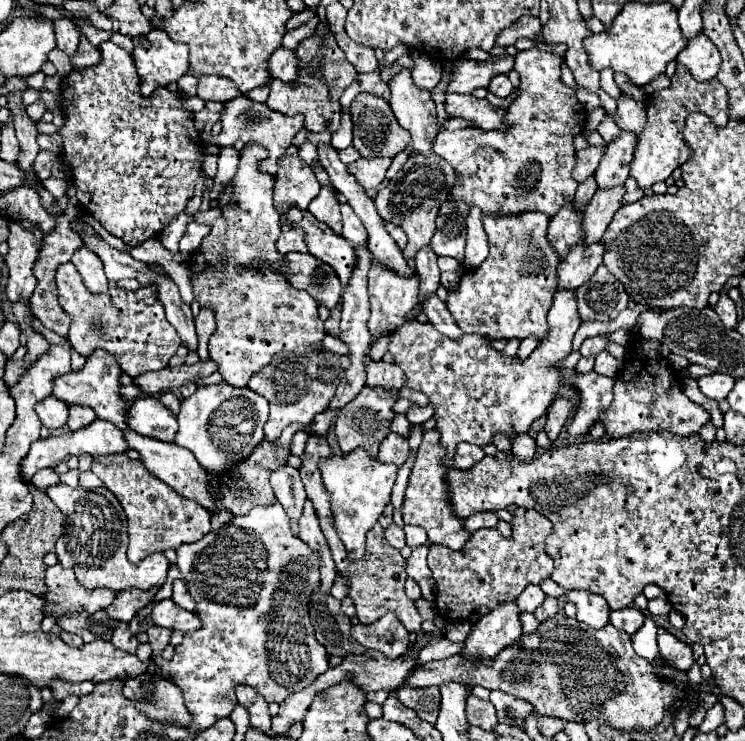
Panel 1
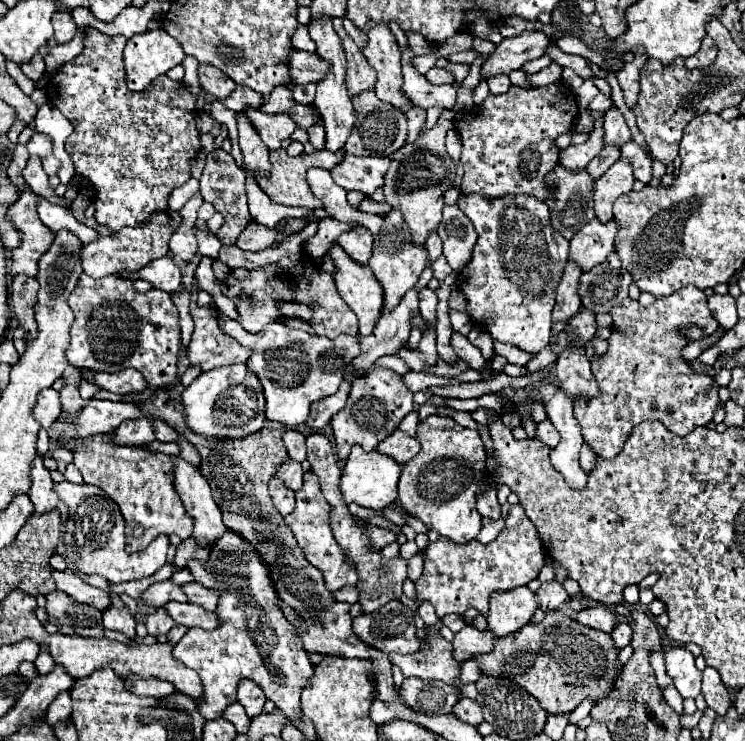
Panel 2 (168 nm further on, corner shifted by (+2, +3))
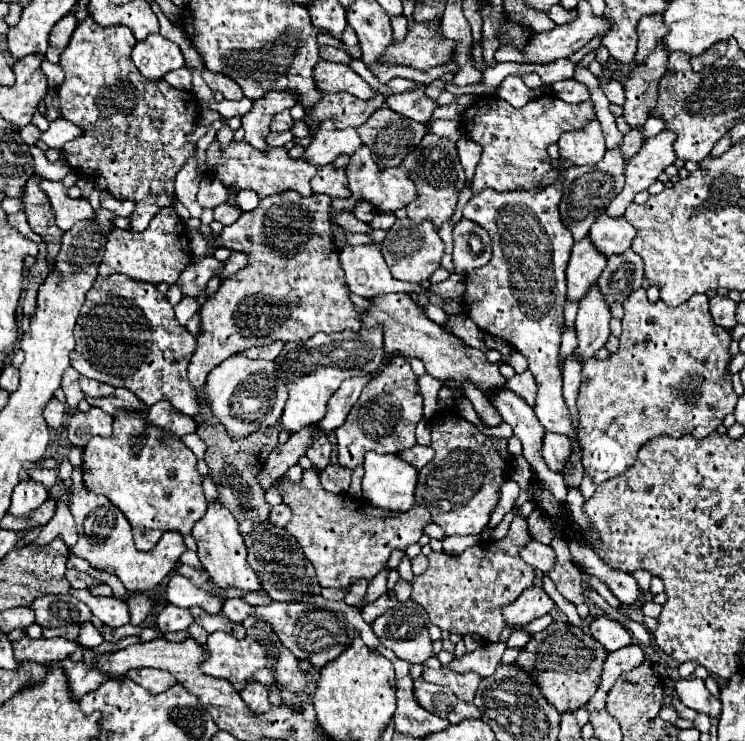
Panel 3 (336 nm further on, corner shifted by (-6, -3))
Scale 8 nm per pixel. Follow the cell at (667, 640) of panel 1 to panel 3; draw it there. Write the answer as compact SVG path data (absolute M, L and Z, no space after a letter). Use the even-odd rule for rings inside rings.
M681 677L675 681L675 691L683 705L693 707L697 713L707 713L709 717L719 717L721 701L707 691L703 679Z

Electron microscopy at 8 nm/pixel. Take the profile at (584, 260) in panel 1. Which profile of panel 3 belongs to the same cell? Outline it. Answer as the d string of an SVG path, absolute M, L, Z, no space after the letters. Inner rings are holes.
M601 215L601 219L597 219L589 231L591 243L605 257L621 255L623 251L627 251L633 243L635 235L637 235L635 227L631 227L625 221L625 217L611 219L607 215Z

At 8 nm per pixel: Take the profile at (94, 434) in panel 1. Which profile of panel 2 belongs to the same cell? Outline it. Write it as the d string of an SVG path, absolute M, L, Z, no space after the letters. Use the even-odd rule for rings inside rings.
M139 417L135 421L123 421L113 435L115 445L147 445L155 441L155 429L151 419Z

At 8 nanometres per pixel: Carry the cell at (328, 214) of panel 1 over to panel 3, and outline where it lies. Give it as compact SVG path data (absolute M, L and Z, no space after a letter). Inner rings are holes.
M325 165L319 169L319 173L311 179L311 187L315 193L329 195L331 199L349 199L345 171L335 169L331 165Z

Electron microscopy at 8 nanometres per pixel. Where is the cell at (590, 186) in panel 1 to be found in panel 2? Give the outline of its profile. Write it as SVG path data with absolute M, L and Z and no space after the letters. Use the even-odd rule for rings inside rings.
M605 145L603 151L587 165L587 171L593 179L599 179L615 161L619 161L621 157L621 151L615 149L615 145Z

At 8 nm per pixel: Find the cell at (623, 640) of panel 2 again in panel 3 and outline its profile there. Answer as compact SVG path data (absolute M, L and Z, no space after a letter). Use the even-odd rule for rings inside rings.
M627 645L627 647L621 647L619 651L609 653L607 663L603 665L599 691L593 695L593 699L587 707L593 711L601 711L605 707L605 697L607 697L609 689L613 687L613 683L617 681L617 677L625 671L635 669L639 663L643 663L643 659L645 659L645 653L639 645Z

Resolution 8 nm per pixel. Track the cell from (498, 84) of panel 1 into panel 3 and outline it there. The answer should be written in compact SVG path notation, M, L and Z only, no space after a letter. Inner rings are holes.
M505 77L497 89L497 95L511 103L513 107L523 107L531 99L531 89L521 81L521 77Z

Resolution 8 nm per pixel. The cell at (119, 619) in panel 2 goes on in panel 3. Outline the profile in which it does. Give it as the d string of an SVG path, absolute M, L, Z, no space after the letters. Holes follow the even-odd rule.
M139 593L139 595L131 595L127 599L127 605L131 615L131 625L141 625L151 609L151 599L145 593Z

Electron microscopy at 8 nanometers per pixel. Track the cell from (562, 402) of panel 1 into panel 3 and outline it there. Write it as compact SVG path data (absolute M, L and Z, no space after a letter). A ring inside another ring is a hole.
M547 431L542 444L542 455L553 471L563 467L563 459L571 453L571 442L567 436Z

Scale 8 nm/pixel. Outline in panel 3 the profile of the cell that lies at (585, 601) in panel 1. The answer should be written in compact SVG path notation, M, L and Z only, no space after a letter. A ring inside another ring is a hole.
M597 617L597 619L593 619L593 621L589 623L589 633L591 633L599 643L603 643L603 647L605 647L609 653L611 653L611 651L617 651L617 649L621 649L621 647L625 647L625 645L631 643L629 631L627 631L621 623L613 621L613 619L607 619L607 617Z

